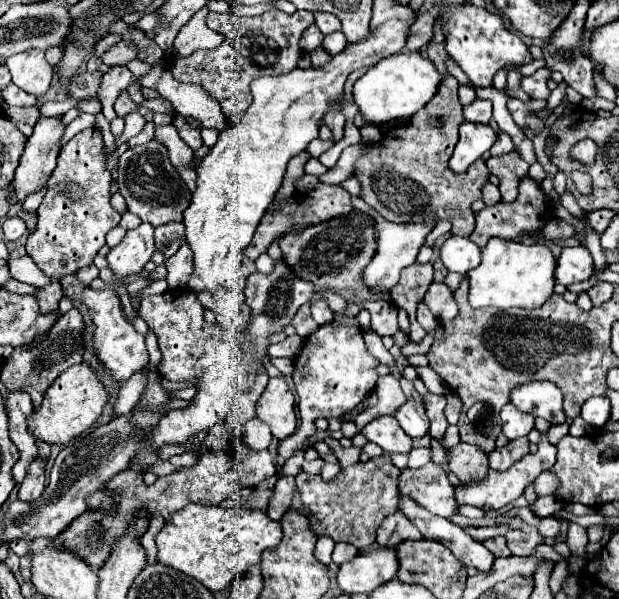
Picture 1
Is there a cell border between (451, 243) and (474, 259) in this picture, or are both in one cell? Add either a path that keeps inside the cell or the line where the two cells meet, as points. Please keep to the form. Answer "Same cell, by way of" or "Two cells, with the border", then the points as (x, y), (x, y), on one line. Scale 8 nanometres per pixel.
Same cell, by way of (462, 255), (474, 256)

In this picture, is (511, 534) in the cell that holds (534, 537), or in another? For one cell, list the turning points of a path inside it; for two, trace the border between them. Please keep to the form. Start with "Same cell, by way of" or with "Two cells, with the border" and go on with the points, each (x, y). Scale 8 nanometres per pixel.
Same cell, by way of (523, 535)

